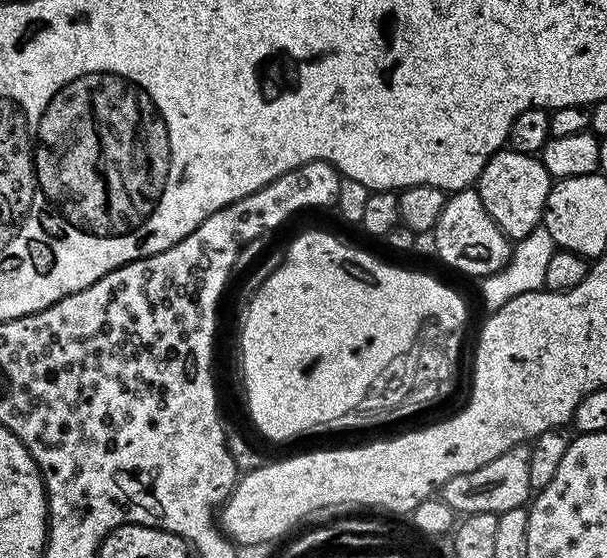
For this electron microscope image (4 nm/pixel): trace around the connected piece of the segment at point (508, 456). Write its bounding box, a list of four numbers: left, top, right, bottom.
[440,446,532,515]

